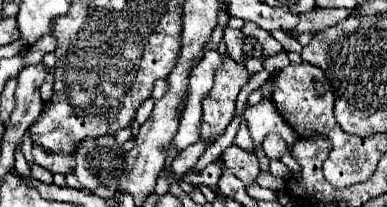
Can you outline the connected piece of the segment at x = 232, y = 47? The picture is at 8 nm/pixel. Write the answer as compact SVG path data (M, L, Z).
M227 27L224 31L223 39L227 45L227 53L236 61L243 64L242 39L245 35L239 29Z

